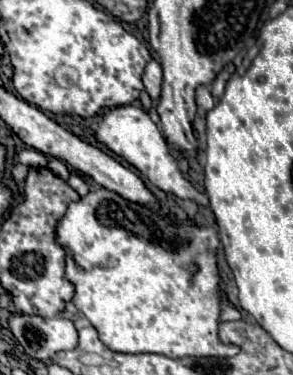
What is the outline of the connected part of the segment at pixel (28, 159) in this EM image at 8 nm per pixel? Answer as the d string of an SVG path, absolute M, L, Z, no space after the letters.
M27 148L22 150L18 154L18 160L20 163L28 166L28 167L46 167L47 159L43 153L39 153L39 151L33 148Z

